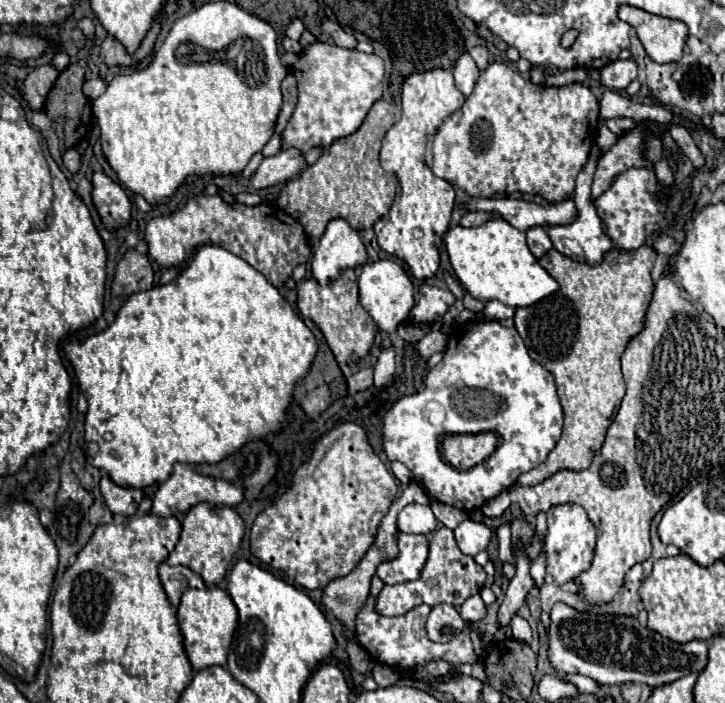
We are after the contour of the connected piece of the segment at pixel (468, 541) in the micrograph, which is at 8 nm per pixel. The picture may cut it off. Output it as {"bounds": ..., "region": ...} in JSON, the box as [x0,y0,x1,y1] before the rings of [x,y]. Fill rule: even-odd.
{"bounds":[454,520,494,556],"region":[[[464,520],[456,530],[454,530],[456,542],[460,550],[468,556],[476,556],[480,550],[488,548],[490,538],[494,536],[494,530],[486,526],[484,522],[474,522],[474,520]]]}

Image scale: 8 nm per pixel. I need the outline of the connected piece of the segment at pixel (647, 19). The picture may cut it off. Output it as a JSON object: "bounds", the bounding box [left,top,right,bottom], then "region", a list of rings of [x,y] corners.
{"bounds":[618,6,688,64],"region":[[[622,6],[618,14],[636,30],[640,42],[646,48],[646,54],[654,62],[668,64],[682,58],[688,38],[688,26],[684,22],[656,16],[634,6]]]}

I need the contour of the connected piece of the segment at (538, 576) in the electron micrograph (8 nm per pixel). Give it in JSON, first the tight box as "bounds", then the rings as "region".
{"bounds":[530,554,546,588],"region":[[[540,554],[538,560],[532,564],[530,576],[534,580],[534,588],[542,588],[544,586],[544,576],[546,576],[546,558],[544,558],[544,554]]]}

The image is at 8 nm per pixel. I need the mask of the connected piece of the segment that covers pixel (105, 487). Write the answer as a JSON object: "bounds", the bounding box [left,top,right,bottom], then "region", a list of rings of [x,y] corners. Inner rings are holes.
{"bounds":[100,476,142,516],"region":[[[102,476],[100,480],[100,492],[104,496],[104,502],[112,514],[120,516],[132,516],[142,500],[142,492],[134,488],[122,488],[110,480],[110,476]]]}

